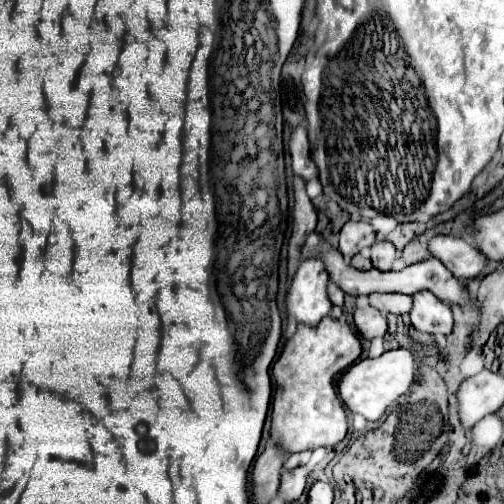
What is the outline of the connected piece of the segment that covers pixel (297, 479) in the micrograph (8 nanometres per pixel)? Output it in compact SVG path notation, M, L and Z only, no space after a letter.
M310 464L282 472L280 492L282 492L282 498L284 498L286 502L292 502L292 500L296 500L296 498L302 496L304 488L306 488L306 484L308 484L310 472L312 472L312 466L310 466Z

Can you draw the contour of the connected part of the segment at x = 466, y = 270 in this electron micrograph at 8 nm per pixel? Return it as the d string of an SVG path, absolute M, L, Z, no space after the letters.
M434 236L430 240L430 254L436 256L460 280L480 276L488 264L488 258L478 248L472 248L462 238L452 236Z

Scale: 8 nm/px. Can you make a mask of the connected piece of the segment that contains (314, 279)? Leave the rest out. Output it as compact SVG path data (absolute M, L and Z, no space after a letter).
M320 258L302 260L286 296L288 314L294 314L298 322L318 324L332 310L328 282L330 276L326 276L326 268Z

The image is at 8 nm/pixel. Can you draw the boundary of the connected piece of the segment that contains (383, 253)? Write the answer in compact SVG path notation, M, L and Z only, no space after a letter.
M376 242L372 246L372 264L378 270L392 270L392 264L396 260L396 248L390 242Z

